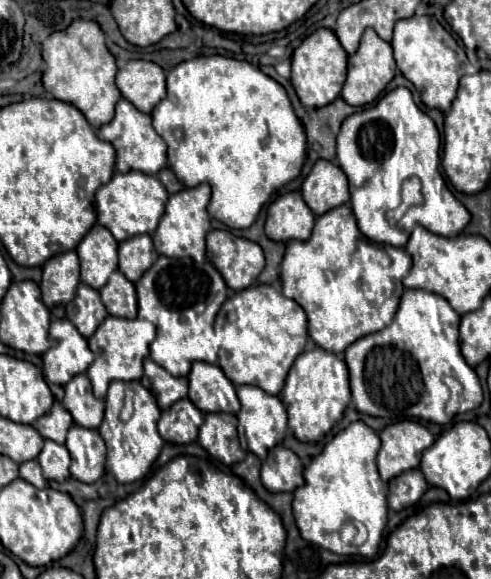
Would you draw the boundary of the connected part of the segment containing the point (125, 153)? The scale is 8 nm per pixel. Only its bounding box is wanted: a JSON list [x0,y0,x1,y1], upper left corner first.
[97,99,167,175]

